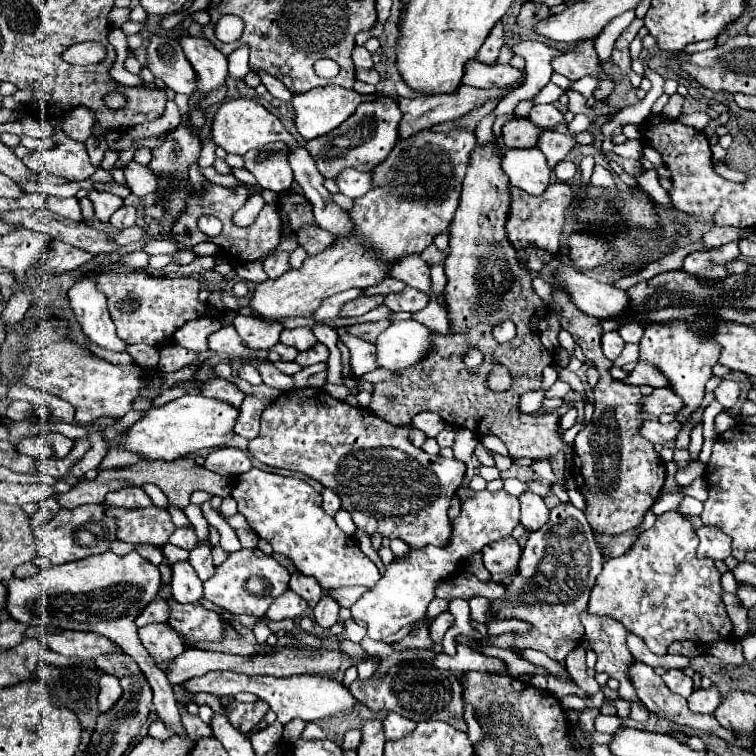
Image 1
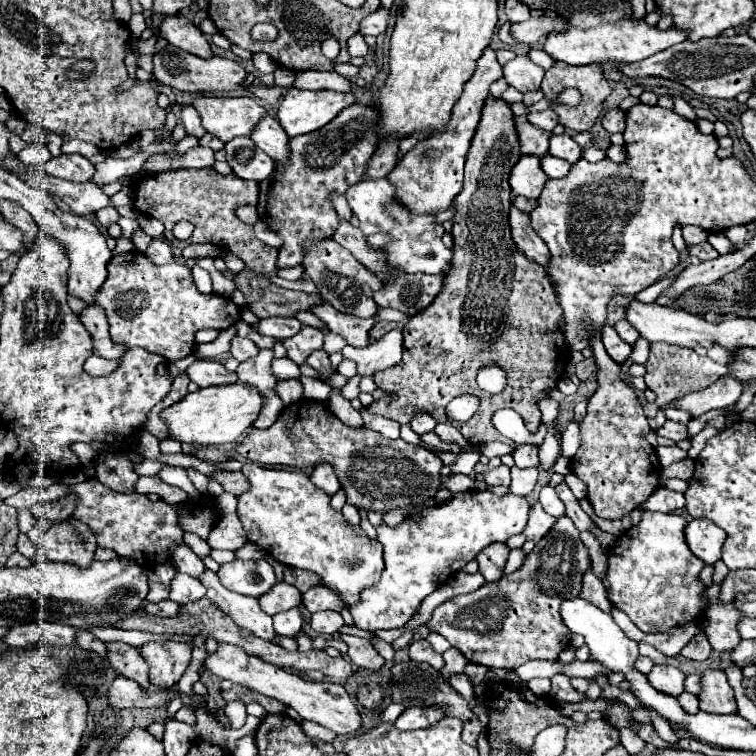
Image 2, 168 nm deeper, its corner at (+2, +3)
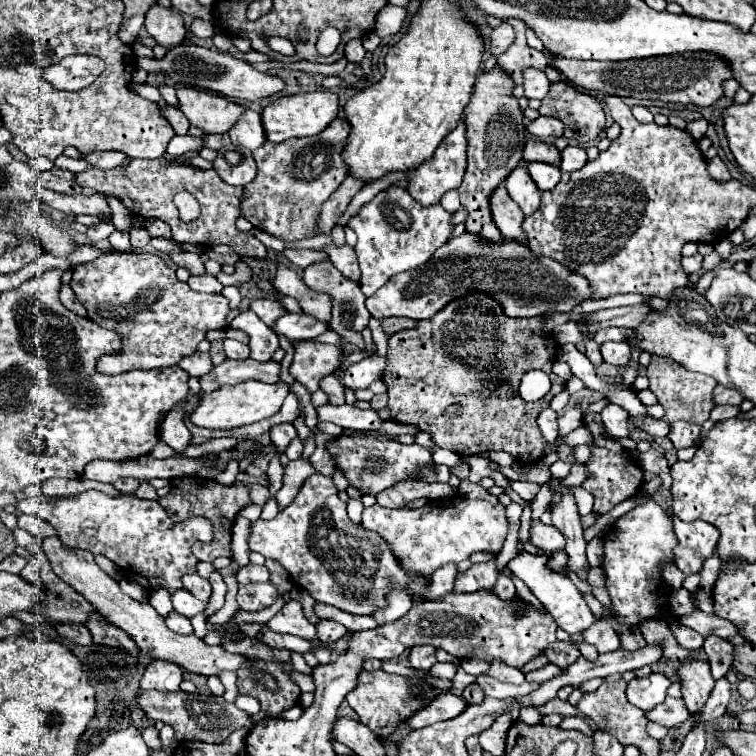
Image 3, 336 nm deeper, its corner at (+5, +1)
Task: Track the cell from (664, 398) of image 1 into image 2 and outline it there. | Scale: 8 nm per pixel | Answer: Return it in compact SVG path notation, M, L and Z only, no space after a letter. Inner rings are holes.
M721 377L715 383L711 383L707 389L675 399L663 405L663 409L683 409L693 417L699 417L711 409L723 409L727 405L733 405L741 397L741 391L743 385L737 383L733 377Z

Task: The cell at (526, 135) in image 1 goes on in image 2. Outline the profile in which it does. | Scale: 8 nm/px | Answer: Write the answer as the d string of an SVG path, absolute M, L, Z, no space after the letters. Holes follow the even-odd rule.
M519 119L515 123L515 127L517 127L521 151L525 155L539 155L539 157L547 155L547 151L549 151L549 133L547 131L539 131L539 127L533 127L525 119Z

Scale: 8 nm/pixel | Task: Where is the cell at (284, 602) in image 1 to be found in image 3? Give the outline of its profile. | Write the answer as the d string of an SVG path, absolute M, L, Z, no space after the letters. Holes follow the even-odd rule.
M272 583L238 585L236 601L242 611L260 611L276 601L276 587Z

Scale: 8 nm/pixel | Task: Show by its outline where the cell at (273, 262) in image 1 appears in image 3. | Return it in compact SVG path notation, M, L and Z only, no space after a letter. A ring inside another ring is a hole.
M334 119L322 133L312 137L300 137L274 145L266 141L260 149L252 151L258 165L256 179L244 187L240 201L242 217L256 229L262 229L284 241L298 241L314 237L314 225L318 223L318 209L346 179L348 167L342 159L342 147L350 133L346 119Z

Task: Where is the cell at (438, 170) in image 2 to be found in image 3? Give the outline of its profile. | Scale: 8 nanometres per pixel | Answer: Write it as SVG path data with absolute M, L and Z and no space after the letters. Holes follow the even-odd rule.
M462 121L458 123L458 127L448 133L444 137L444 141L438 145L438 149L434 151L432 159L424 161L420 167L416 167L414 171L410 171L410 185L408 185L408 193L422 205L434 205L440 201L440 197L454 189L460 187L464 171L466 171L466 127L462 125Z

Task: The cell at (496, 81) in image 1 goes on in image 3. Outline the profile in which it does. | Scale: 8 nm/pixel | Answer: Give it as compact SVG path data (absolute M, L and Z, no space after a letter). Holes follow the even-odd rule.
M524 69L524 89L528 99L544 99L550 91L550 81L538 69Z

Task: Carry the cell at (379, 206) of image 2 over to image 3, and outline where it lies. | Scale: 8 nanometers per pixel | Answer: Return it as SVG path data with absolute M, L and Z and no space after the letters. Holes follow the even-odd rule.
M400 187L380 191L370 203L366 203L358 211L356 217L350 219L348 227L352 227L358 235L358 243L354 249L362 271L360 287L366 297L386 285L392 275L416 269L418 265L426 263L432 253L450 239L454 231L452 213L448 213L440 203L424 207L414 201L406 189Z

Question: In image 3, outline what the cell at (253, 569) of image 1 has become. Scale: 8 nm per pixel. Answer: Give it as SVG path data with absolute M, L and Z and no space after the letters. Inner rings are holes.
M248 563L238 571L238 583L252 583L252 581L270 581L270 573L266 565Z

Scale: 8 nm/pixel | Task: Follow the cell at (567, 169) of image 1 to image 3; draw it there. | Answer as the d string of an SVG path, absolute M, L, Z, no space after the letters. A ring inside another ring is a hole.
M528 163L528 173L532 181L538 185L540 191L550 191L560 181L560 169L554 165L542 165L542 163Z

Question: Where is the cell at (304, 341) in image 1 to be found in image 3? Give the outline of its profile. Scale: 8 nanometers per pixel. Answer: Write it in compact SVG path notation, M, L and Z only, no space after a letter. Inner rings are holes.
M314 341L296 343L290 373L296 381L306 385L310 393L314 393L316 389L320 389L322 377L332 375L336 369L340 369L344 357L346 355L340 345L324 345Z

